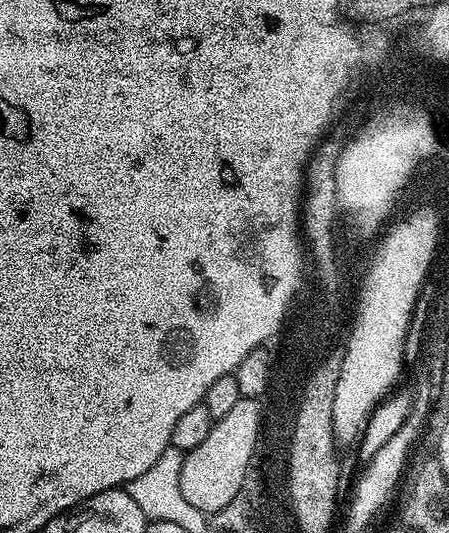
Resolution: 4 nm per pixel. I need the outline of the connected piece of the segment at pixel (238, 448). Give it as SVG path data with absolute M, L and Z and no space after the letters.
M253 397L242 398L229 413L212 424L205 443L186 450L180 473L181 495L190 506L206 515L215 514L229 504L236 494L236 486L244 478L244 468L254 455L264 428L264 406Z

